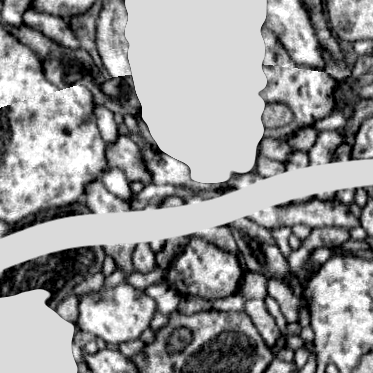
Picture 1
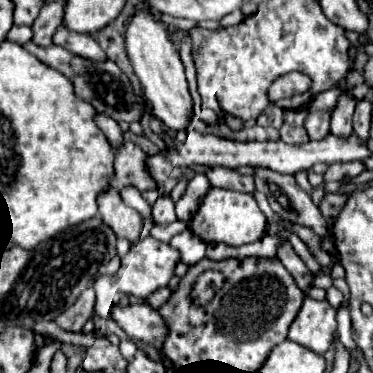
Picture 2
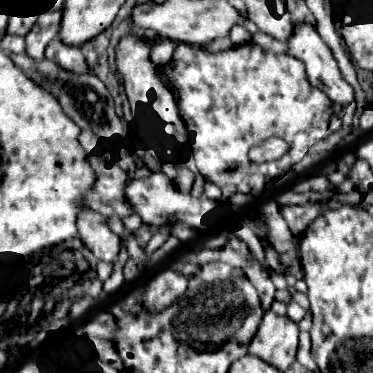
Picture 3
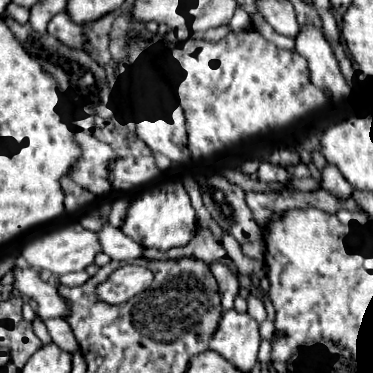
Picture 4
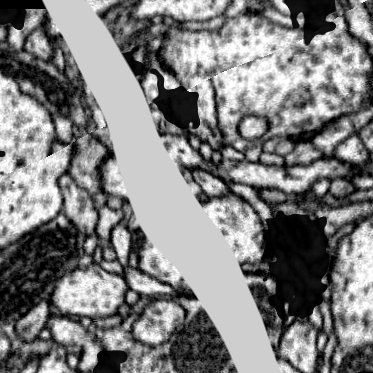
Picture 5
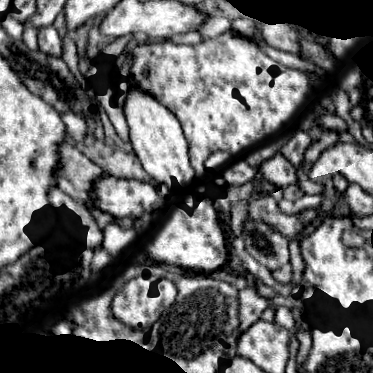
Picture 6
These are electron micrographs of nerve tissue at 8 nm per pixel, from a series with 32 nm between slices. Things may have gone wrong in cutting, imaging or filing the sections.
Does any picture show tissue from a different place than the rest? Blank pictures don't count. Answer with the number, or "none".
none

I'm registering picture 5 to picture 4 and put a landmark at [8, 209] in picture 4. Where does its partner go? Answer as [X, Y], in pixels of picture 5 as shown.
[10, 212]

